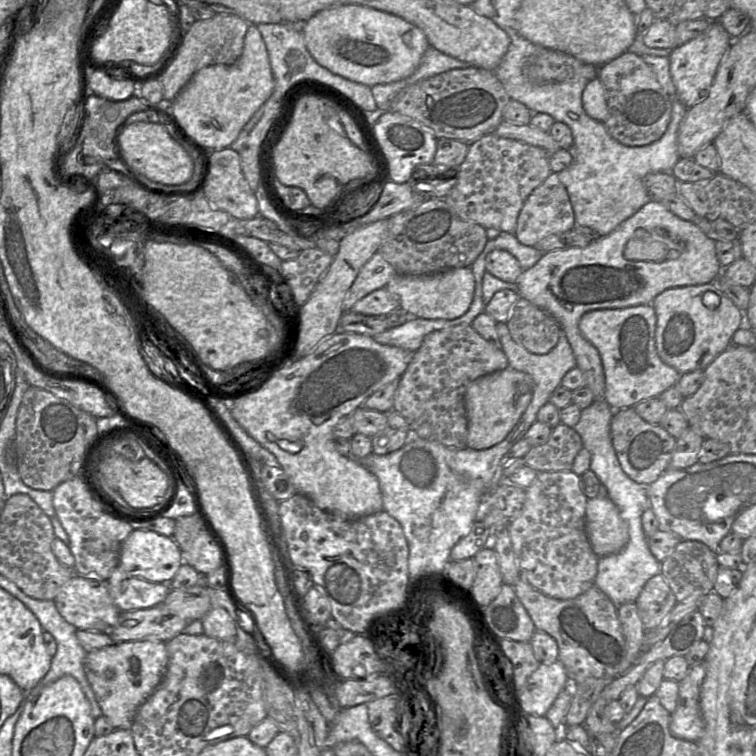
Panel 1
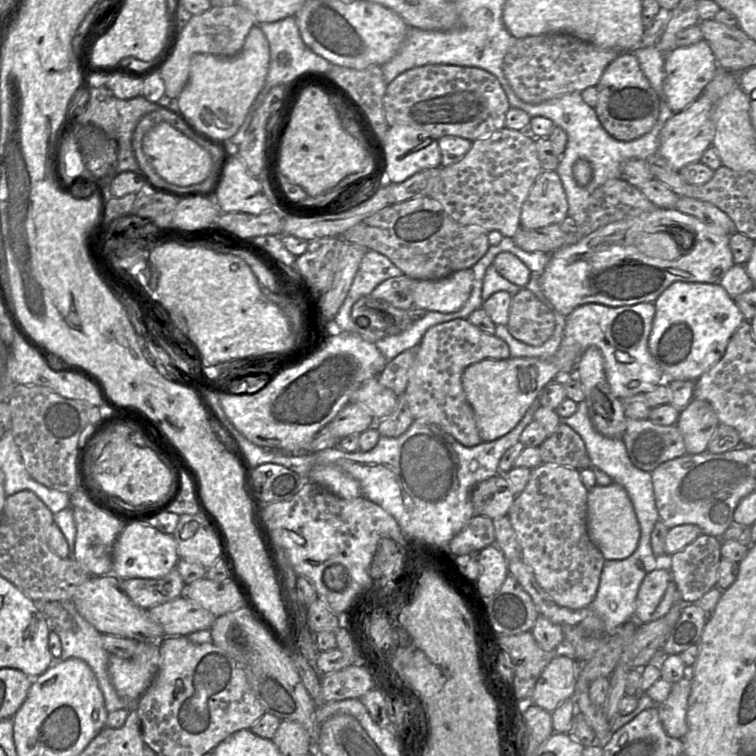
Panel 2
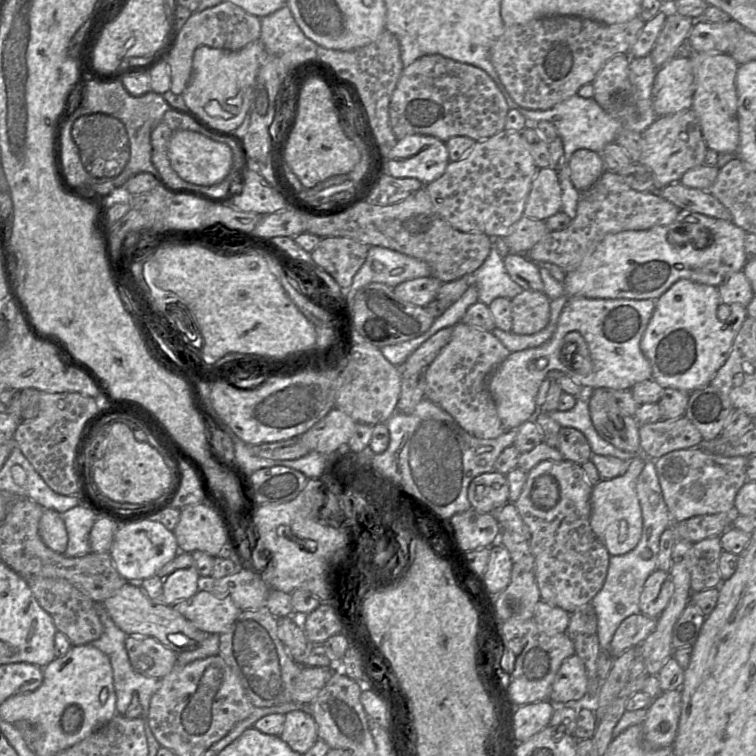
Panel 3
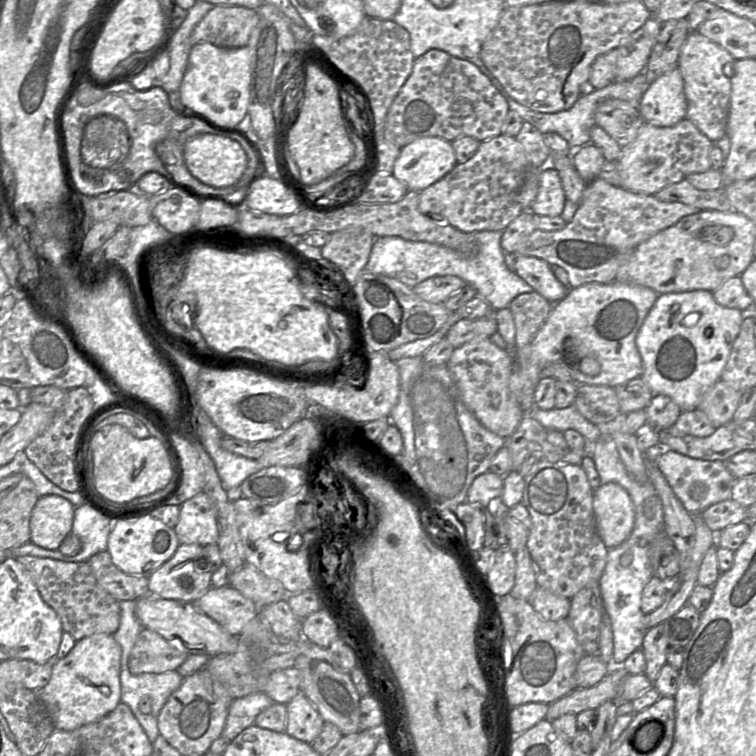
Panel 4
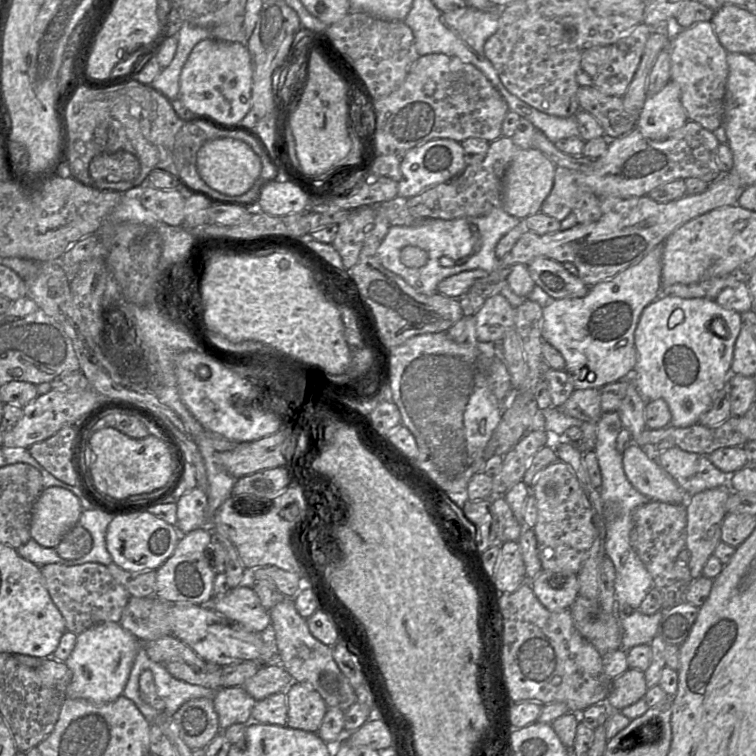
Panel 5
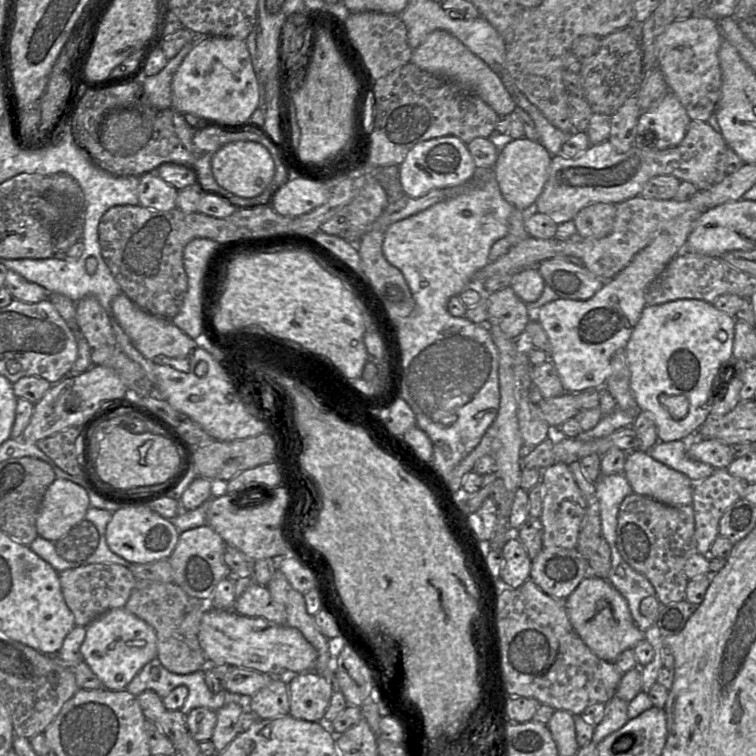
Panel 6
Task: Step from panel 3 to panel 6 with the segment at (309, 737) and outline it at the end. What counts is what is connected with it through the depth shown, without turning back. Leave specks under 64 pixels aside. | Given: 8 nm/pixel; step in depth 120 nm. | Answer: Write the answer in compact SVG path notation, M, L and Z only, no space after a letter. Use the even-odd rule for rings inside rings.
M314 671L287 676L289 715L310 722L323 722L335 691L334 677Z

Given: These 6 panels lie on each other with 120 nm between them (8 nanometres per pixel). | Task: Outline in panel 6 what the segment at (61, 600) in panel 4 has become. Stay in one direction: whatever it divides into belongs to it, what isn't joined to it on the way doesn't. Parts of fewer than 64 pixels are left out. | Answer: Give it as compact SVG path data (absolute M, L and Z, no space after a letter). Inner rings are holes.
M95 563L59 572L64 600L74 615L75 626L86 627L110 609L124 607L136 578L125 566L114 563Z

